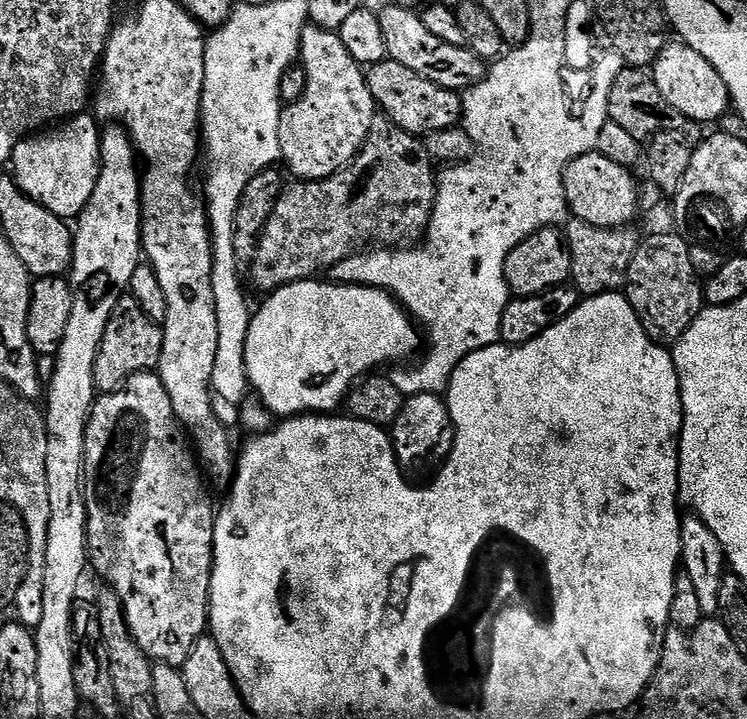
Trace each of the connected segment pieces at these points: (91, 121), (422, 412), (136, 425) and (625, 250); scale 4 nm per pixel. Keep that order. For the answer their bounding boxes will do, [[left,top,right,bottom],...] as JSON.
[[10,114,101,218],[390,392,456,473],[84,371,217,669],[566,219,641,297]]

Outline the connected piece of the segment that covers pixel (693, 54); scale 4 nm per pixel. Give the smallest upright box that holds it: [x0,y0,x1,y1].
[651,42,730,125]

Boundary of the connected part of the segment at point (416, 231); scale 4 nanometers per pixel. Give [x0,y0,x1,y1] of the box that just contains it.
[250,115,437,294]

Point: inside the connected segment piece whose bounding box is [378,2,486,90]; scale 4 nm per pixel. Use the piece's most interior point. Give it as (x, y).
(407, 40)

